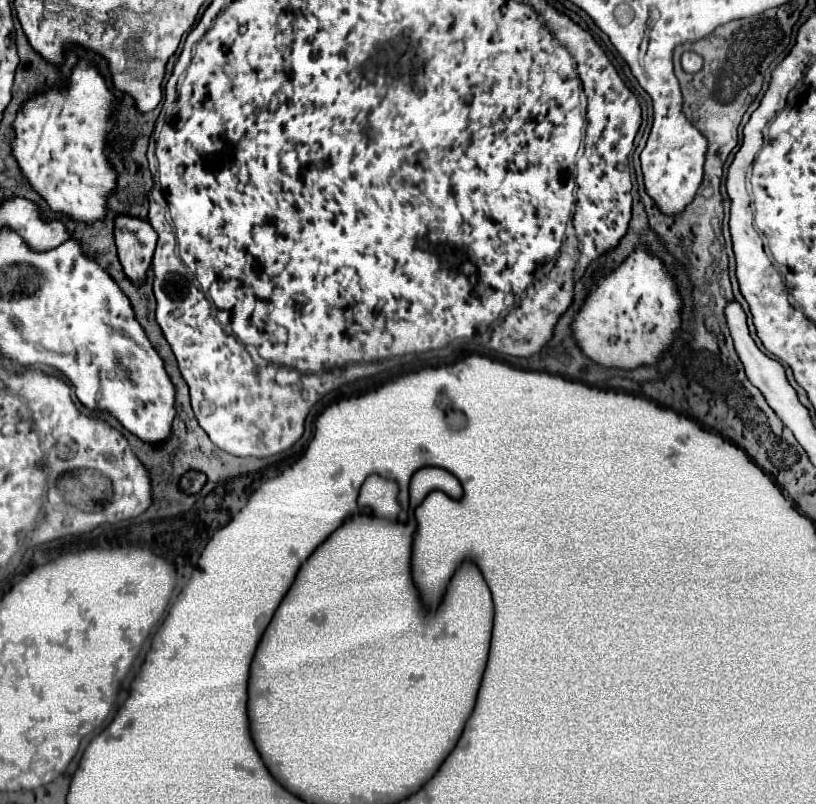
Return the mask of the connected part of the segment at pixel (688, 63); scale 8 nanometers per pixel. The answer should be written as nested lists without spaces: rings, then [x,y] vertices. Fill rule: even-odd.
[[[684,51],[682,53],[682,69],[686,73],[696,73],[702,69],[702,57],[694,51]]]

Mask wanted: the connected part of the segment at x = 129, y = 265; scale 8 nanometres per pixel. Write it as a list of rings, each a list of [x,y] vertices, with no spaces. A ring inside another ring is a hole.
[[[118,215],[114,219],[114,239],[124,273],[136,285],[140,285],[146,277],[156,247],[154,229],[150,227],[148,221],[130,215]]]

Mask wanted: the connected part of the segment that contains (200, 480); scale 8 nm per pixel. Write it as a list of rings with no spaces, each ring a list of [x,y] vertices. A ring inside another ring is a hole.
[[[193,471],[190,475],[190,479],[188,479],[186,475],[181,478],[179,486],[183,492],[192,495],[198,493],[206,482],[207,477],[205,474]]]

